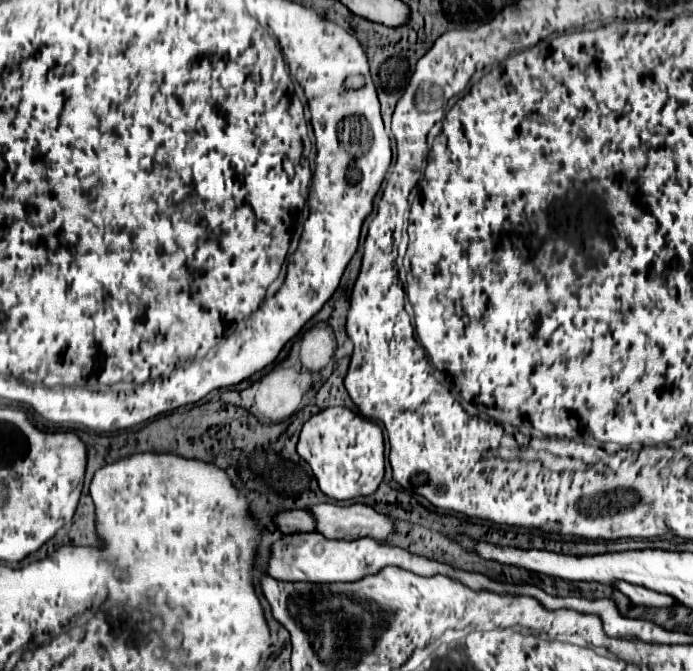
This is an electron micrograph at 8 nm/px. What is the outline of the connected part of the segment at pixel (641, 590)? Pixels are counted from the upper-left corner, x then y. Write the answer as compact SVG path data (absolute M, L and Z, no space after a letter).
M616 582L612 584L614 588L618 588L622 594L626 594L634 604L638 606L652 606L652 608L668 608L668 606L674 606L676 600L668 594L660 594L660 592L654 592L654 590L648 590L644 586L634 586L634 584L628 584L628 582Z

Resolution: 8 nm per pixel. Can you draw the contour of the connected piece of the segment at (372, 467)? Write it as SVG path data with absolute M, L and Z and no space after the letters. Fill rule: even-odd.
M326 408L310 416L298 440L298 454L310 464L320 490L334 500L370 496L384 478L384 436L382 430L348 408Z

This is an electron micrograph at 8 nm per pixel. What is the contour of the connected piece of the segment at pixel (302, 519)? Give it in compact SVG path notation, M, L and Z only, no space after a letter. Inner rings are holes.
M290 510L290 512L282 512L276 518L278 528L284 534L294 534L294 532L314 532L316 524L314 524L314 514L310 514L308 510Z

